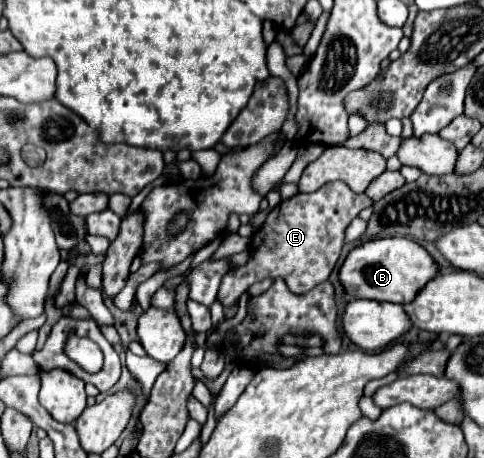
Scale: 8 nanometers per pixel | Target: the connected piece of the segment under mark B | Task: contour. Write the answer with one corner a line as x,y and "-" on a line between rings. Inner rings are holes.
407,237
391,239
373,239
363,245
357,245
347,255
345,263
339,269
339,279
347,295
355,299
375,299
407,305
415,299
417,291
423,289
431,279
439,275
439,265
433,257
415,241

